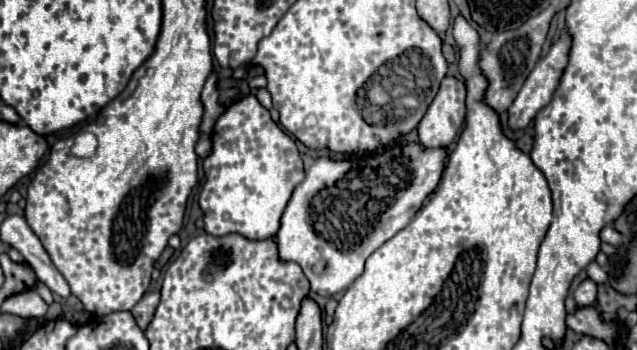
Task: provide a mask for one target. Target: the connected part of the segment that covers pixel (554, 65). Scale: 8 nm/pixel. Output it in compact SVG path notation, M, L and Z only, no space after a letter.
M562 30L562 32L560 32L560 38L550 46L548 54L536 62L534 70L532 70L530 76L526 78L522 90L518 92L516 100L512 102L512 106L510 106L510 110L508 110L508 114L510 114L510 116L508 116L508 126L510 126L512 130L526 128L526 126L530 124L530 120L538 114L538 110L542 110L542 108L552 100L552 94L554 94L554 90L558 88L560 78L562 78L562 72L564 72L564 68L566 68L566 64L568 64L570 44L572 44L570 34L568 34L566 30Z

